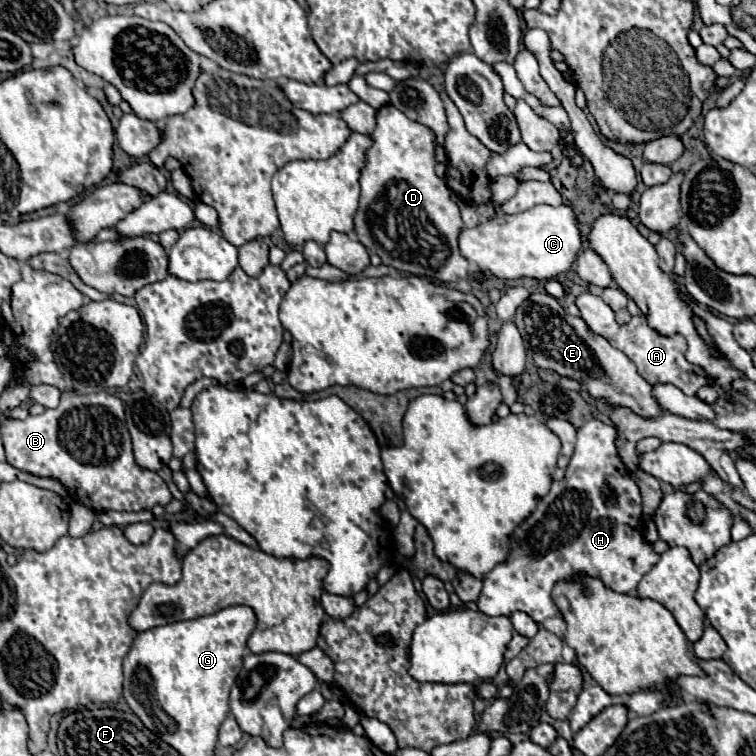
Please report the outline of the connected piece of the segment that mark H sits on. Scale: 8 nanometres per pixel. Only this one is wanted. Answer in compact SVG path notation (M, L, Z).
M590 420L578 428L576 450L570 458L564 480L552 482L550 492L538 502L536 510L512 532L508 558L482 578L484 586L476 600L480 612L488 616L510 616L512 612L522 610L534 622L544 622L550 616L560 616L550 598L552 586L558 580L574 580L582 574L588 574L592 578L600 578L608 588L628 594L636 590L640 578L658 562L660 556L642 534L642 496L618 456L616 436L616 426L604 424L600 420Z

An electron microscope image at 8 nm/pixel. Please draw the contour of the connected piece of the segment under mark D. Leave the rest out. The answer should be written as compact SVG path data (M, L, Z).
M384 104L376 112L372 146L366 150L366 162L360 172L360 206L354 214L354 232L368 252L378 254L382 264L406 274L418 274L440 282L458 282L468 276L468 262L458 254L458 230L462 218L458 204L450 198L450 188L434 174L434 134L418 122L410 122L398 108Z

